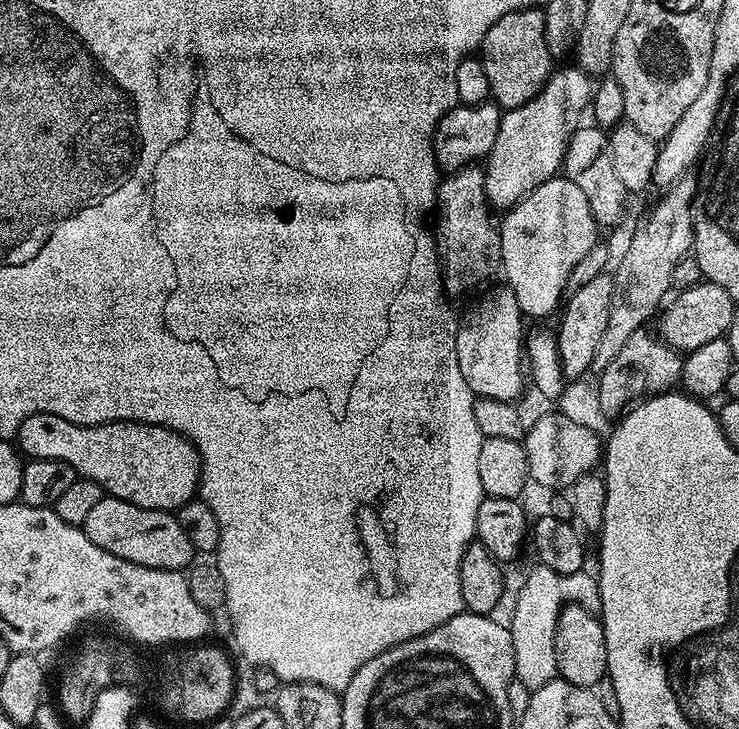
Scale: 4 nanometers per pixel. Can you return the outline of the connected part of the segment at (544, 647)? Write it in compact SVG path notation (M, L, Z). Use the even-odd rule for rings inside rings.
M543 566L536 569L524 580L520 593L516 596L516 605L512 608L512 641L514 642L514 666L519 677L526 668L536 664L536 689L546 686L546 682L557 679L556 670L556 627L561 610L566 604L581 604L593 610L600 606L600 586L595 575L588 576L587 571L574 574L558 574Z

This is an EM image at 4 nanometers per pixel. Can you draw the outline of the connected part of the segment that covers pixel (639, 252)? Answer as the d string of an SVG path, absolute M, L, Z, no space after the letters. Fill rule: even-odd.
M691 178L677 180L649 210L644 224L637 226L620 265L616 272L611 273L614 298L602 342L598 342L598 354L594 354L591 366L593 373L604 372L606 366L610 366L610 361L618 355L618 350L626 346L630 334L641 331L647 325L644 323L651 318L652 311L665 303L664 295L672 288L671 275L674 266L692 252L692 206L697 192L698 187L696 188Z

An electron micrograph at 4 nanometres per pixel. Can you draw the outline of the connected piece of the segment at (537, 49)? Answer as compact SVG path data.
M523 8L510 14L502 14L478 49L479 59L484 62L486 78L490 82L490 96L501 109L517 108L544 89L544 84L554 71L554 58L546 46L544 14L540 8Z

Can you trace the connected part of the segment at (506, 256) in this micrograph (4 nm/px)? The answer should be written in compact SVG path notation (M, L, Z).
M557 174L551 180L542 182L524 200L513 204L511 208L503 213L504 221L499 221L500 229L500 262L502 265L502 276L505 276L507 287L518 298L518 306L521 313L533 312L536 316L548 316L552 307L559 305L562 300L560 291L565 291L566 281L570 270L590 254L590 250L598 243L598 225L594 214L590 214L590 206L582 195L582 190L574 186L568 177Z

